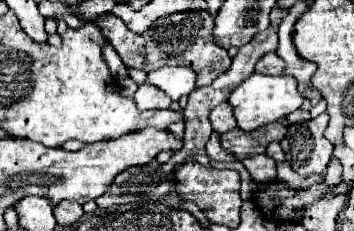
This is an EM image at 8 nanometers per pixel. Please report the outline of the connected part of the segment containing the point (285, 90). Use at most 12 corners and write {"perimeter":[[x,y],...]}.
{"perimeter":[[250,75],[228,97],[242,131],[302,105],[294,77]]}

